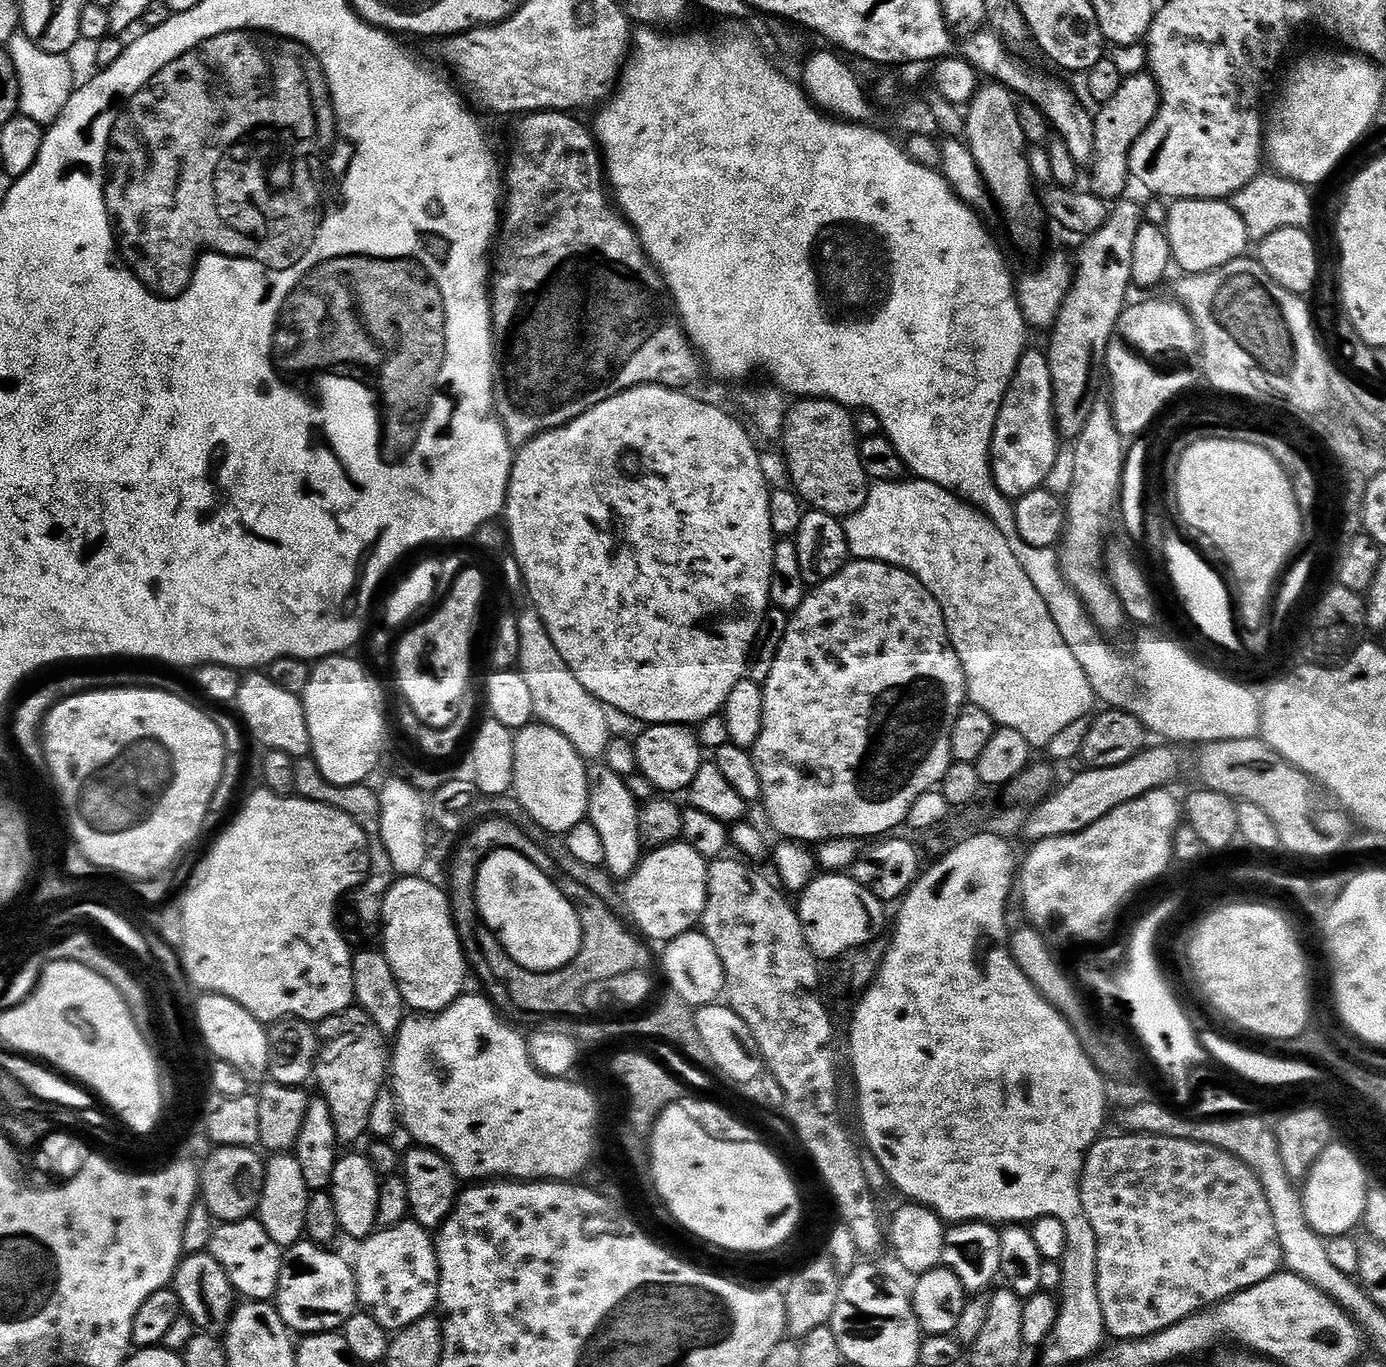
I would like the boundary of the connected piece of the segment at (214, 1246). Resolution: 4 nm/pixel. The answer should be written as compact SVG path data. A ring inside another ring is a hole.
M248 1217L245 1220L227 1221L217 1225L212 1233L212 1239L208 1247L209 1253L215 1257L225 1268L235 1291L251 1301L273 1301L276 1296L278 1282L281 1278L281 1266L283 1264L283 1249L278 1246L267 1234L260 1219Z

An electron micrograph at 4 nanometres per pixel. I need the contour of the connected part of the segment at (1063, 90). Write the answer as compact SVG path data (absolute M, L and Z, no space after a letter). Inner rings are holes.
M977 30L965 40L968 41L964 44L963 55L978 73L988 75L988 78L1003 84L1017 97L1036 104L1054 129L1055 135L1068 143L1070 154L1076 162L1084 166L1091 161L1094 150L1094 116L1080 105L1079 98L1066 85L1059 84L1056 80L1047 80L1046 77L1039 76L1034 69L1027 68L1022 61L1015 60L1003 37L992 30Z

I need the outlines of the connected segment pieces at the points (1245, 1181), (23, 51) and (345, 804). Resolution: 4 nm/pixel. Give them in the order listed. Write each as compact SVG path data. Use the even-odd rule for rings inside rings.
M1105 1135L1097 1140L1084 1160L1084 1169L1080 1175L1080 1197L1084 1207L1084 1217L1090 1222L1096 1239L1094 1257L1097 1260L1098 1301L1101 1302L1107 1335L1117 1341L1140 1340L1144 1336L1153 1336L1182 1322L1187 1316L1195 1316L1209 1306L1215 1306L1227 1300L1230 1296L1236 1296L1248 1288L1255 1289L1276 1272L1281 1271L1284 1263L1270 1205L1266 1202L1266 1195L1263 1193L1259 1178L1252 1173L1250 1166L1242 1163L1237 1156L1231 1156L1226 1150L1215 1148L1212 1144L1169 1136L1127 1135Z
M23 32L16 33L8 43L8 53L15 64L20 86L20 112L41 126L55 123L76 88L74 72L67 55L54 55L42 50Z
M320 776L320 794L310 797L304 790L298 793L303 800L318 802L319 804L330 805L332 808L340 809L348 817L354 818L354 822L361 826L368 838L368 859L369 872L365 877L365 882L358 888L352 896L361 920L368 926L376 927L383 921L384 895L392 888L396 880L396 873L390 856L386 853L386 848L381 836L381 802L379 793L374 789L368 788L366 784L356 784L352 786L336 786L326 781L324 776Z

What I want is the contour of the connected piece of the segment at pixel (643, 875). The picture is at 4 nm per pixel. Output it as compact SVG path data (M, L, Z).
M664 842L650 852L623 885L623 902L627 915L632 915L633 922L640 927L641 937L667 942L693 931L703 921L709 861L685 842Z

